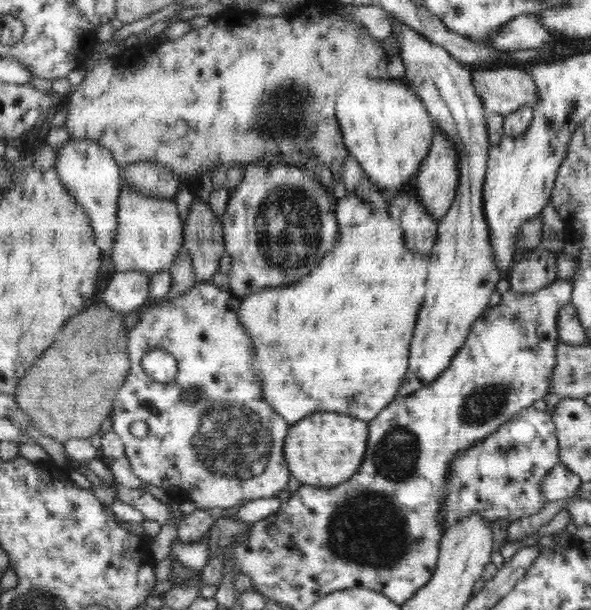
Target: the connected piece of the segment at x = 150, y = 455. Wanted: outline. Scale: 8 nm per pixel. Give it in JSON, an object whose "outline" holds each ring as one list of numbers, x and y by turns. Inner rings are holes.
{"outline":[[196,282,187,292,172,297,168,301,154,302,150,298,140,307,140,318,138,323,127,331,127,352,130,360,130,369,126,375,126,379,121,383,120,389,117,391,116,401,113,403,113,425,114,431,120,439,122,439,125,456,128,458,130,468,134,474,145,484,156,485,160,489,167,492,171,502,179,504,186,501,193,501,197,507,209,511,213,507,220,509,236,510,242,504,257,498,267,498,278,495,278,493,286,487,291,472,284,460,283,447,288,435,289,424,265,401,262,395,262,376,256,369,256,352,252,346,252,338,248,334,248,330,244,328,244,324,238,320,238,307,240,307,241,298,236,296,228,287,220,288,212,282],[162,349,171,353,178,362,176,377,172,381,163,384,154,380,144,372,141,361,142,357,149,351],[138,420,144,420,148,426,149,433,144,439,137,439,130,433,130,425]]}

